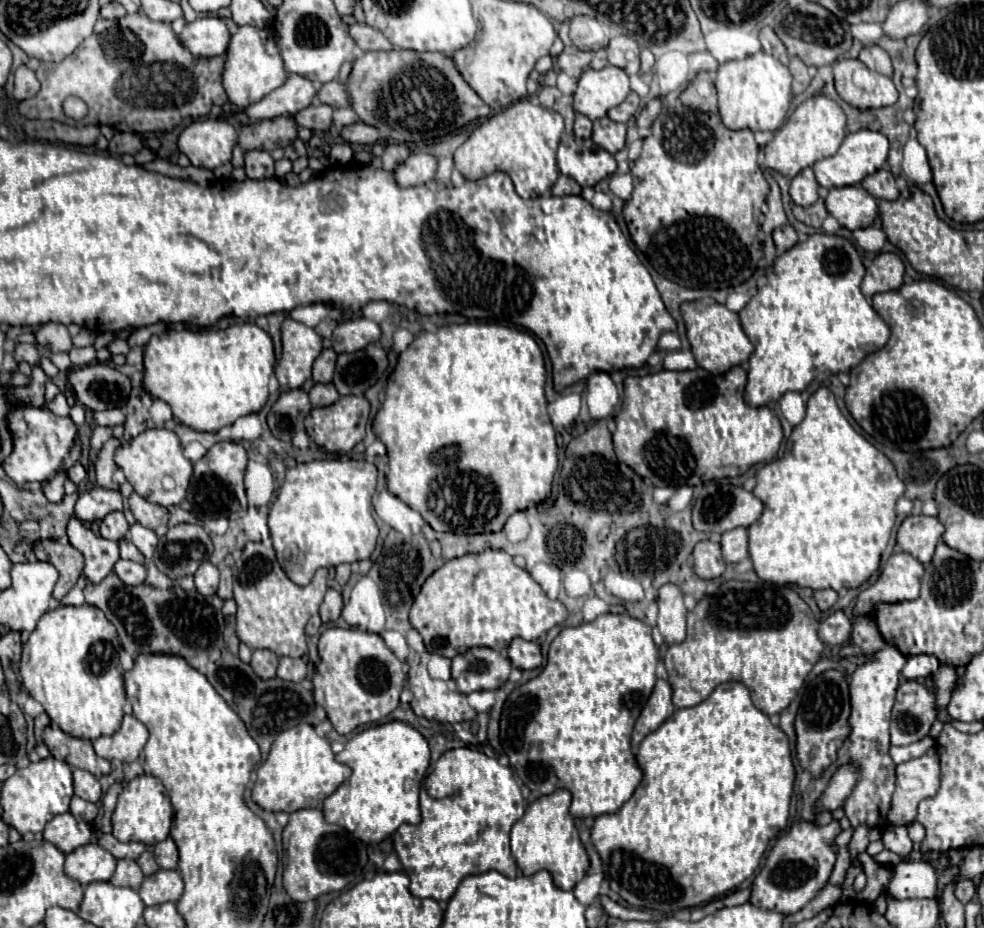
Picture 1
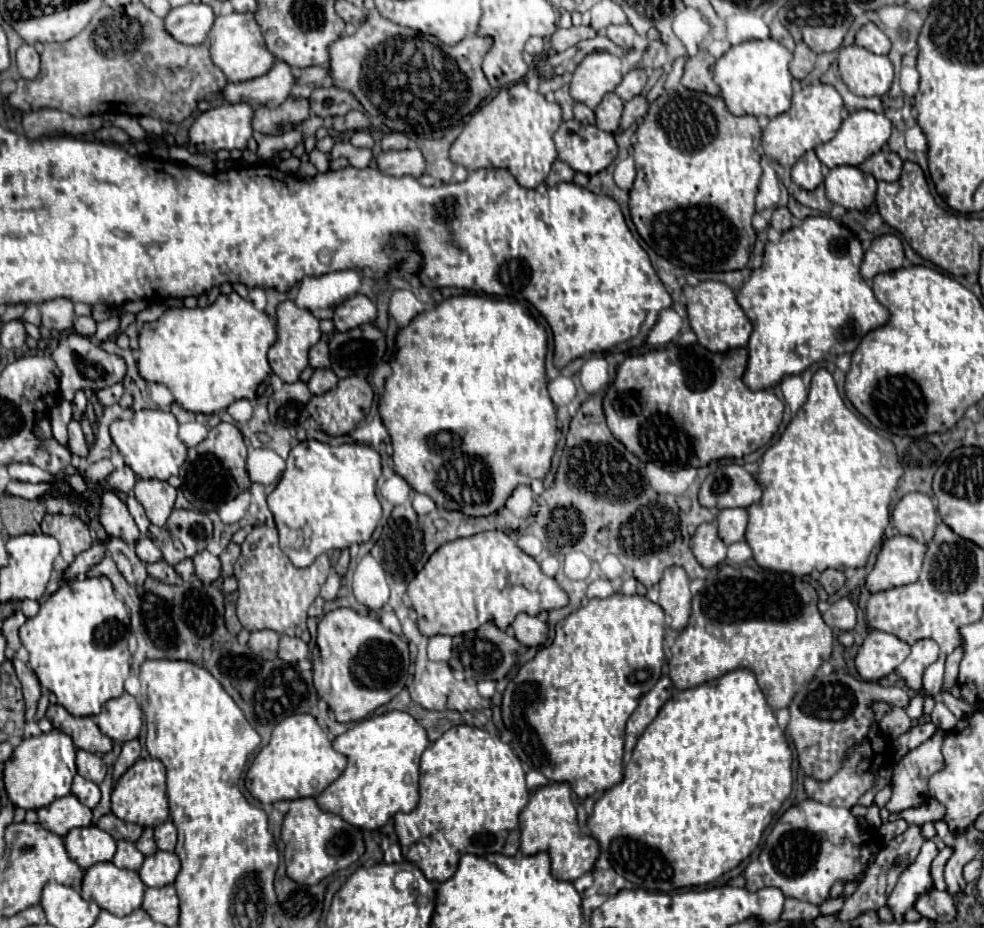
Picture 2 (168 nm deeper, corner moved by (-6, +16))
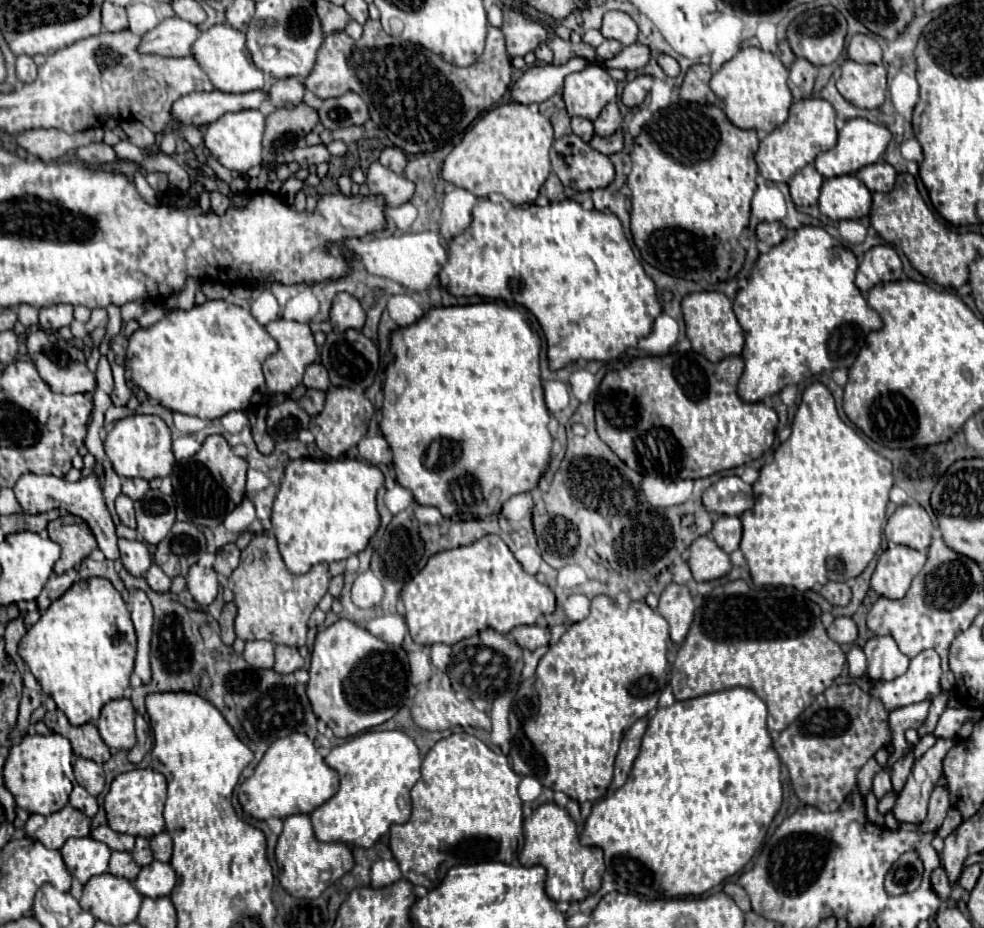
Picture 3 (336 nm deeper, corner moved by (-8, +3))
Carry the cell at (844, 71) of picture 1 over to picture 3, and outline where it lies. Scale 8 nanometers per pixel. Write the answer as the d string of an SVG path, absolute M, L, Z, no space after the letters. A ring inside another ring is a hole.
M846 59L836 85L840 95L860 109L878 109L886 101L884 65L862 65Z

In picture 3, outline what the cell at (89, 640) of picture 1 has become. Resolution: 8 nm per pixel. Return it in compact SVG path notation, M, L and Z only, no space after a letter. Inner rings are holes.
M94 577L74 583L58 601L54 601L42 613L40 621L28 629L24 641L20 641L18 653L38 679L42 691L56 701L58 709L68 717L68 721L72 725L84 725L88 721L96 721L100 717L100 709L108 701L120 699L124 689L130 685L130 673L136 657L136 633L120 593L108 579Z

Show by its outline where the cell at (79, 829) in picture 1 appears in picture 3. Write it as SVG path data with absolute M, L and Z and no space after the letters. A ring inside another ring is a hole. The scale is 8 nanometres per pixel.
M66 805L52 815L30 815L26 823L28 837L40 841L48 849L62 849L70 837L88 837L90 819L78 809Z

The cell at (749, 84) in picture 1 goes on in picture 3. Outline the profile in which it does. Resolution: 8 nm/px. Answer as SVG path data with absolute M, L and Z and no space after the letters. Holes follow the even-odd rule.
M758 47L740 49L730 61L722 65L710 79L710 89L714 91L718 105L724 109L726 117L740 129L774 131L788 119L788 109L792 105L792 93L788 89L788 69L774 53L766 53Z

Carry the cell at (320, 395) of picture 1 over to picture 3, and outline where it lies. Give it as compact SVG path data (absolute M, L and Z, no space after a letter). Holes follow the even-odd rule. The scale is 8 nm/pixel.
M308 389L306 391L306 395L298 401L300 403L300 407L308 413L308 415L318 415L322 409L324 409L324 397L326 397L326 393L324 391L320 391L320 389Z

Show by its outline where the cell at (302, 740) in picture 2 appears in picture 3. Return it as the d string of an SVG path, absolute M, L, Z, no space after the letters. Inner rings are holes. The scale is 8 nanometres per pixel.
M290 733L288 737L276 739L268 747L262 761L254 769L254 775L240 785L238 799L242 809L254 819L284 819L294 813L312 813L338 791L338 785L338 773L326 765L314 741L306 733Z

